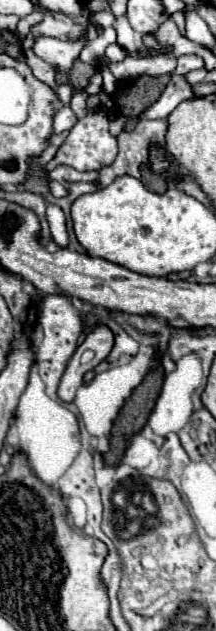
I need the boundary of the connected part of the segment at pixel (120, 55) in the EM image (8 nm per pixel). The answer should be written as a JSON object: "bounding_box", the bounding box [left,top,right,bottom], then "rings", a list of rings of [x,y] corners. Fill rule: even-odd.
{"bounding_box":[105,43,127,63],"rings":[[[113,43],[113,45],[109,45],[109,47],[107,47],[105,57],[109,59],[109,63],[119,63],[119,61],[123,61],[123,59],[127,57],[127,53],[125,53],[117,43]]]}

